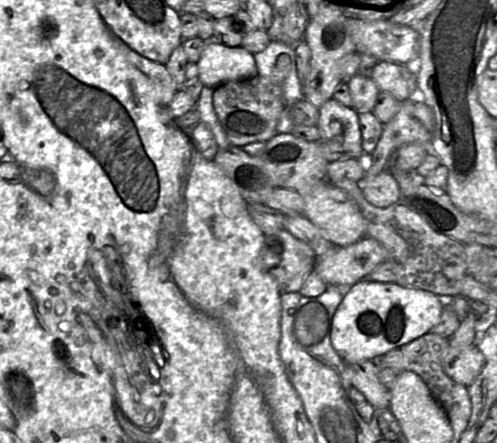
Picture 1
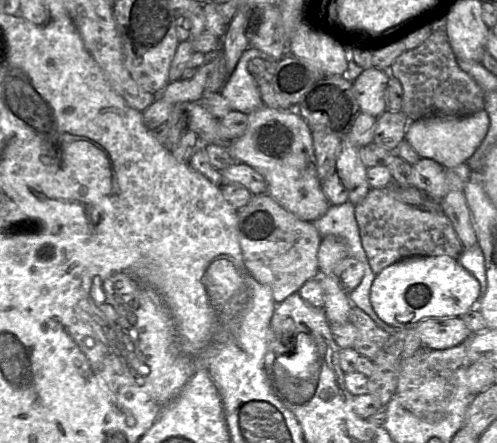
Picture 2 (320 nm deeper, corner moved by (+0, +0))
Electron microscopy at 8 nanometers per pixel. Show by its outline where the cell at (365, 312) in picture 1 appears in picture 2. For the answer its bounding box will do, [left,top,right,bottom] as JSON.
[370,256,480,328]

